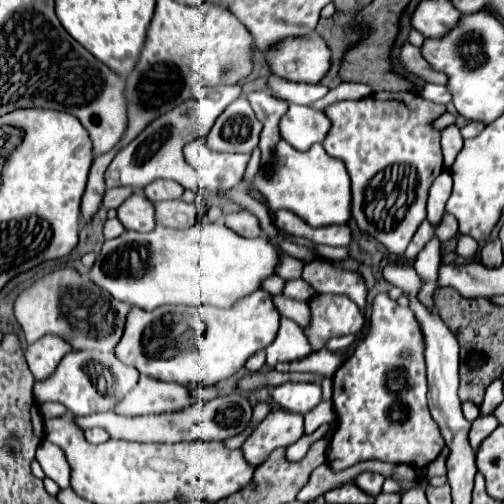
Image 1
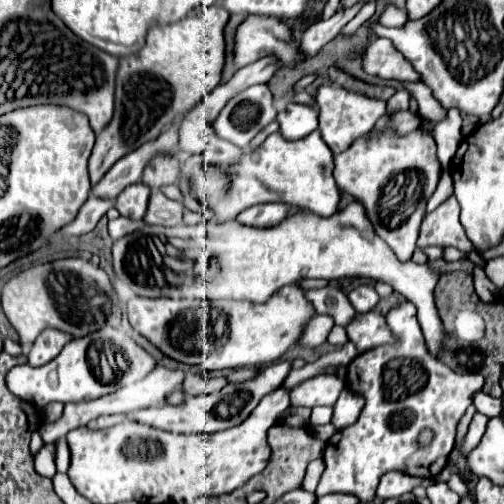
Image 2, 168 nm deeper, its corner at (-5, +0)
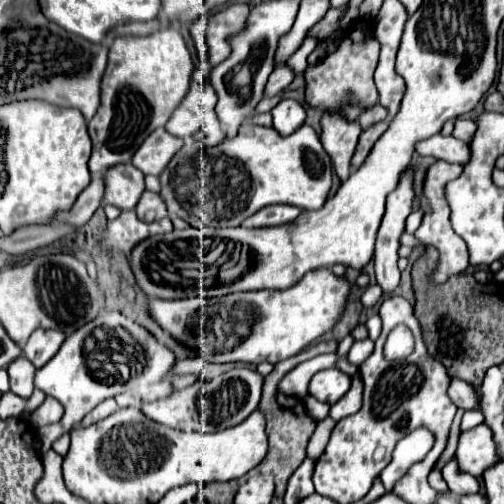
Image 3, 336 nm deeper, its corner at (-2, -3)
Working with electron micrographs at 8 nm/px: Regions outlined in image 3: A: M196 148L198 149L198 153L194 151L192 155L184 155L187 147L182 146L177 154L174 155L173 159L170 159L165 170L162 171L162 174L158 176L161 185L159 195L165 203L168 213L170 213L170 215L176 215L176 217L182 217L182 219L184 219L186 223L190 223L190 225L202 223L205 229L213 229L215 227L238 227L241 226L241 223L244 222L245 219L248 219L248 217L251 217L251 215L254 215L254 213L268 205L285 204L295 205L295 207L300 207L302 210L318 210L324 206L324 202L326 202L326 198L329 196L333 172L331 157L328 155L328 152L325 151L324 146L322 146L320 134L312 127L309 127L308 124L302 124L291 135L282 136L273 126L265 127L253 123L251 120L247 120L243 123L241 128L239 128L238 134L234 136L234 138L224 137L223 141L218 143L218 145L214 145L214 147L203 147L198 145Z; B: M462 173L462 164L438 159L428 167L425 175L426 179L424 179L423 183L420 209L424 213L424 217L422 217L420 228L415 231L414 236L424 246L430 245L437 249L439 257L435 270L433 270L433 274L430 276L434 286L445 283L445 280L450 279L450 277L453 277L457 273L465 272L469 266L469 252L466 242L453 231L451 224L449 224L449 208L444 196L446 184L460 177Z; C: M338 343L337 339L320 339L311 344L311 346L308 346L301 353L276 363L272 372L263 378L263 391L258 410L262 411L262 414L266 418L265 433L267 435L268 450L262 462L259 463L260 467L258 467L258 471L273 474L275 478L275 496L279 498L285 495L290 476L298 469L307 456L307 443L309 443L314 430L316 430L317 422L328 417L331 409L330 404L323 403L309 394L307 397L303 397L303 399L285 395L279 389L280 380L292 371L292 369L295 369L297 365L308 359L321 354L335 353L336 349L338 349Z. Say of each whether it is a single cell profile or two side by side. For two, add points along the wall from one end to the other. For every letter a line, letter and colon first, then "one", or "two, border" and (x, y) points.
A: one
B: one
C: two, border (303, 399), (305, 412), (317, 421)

